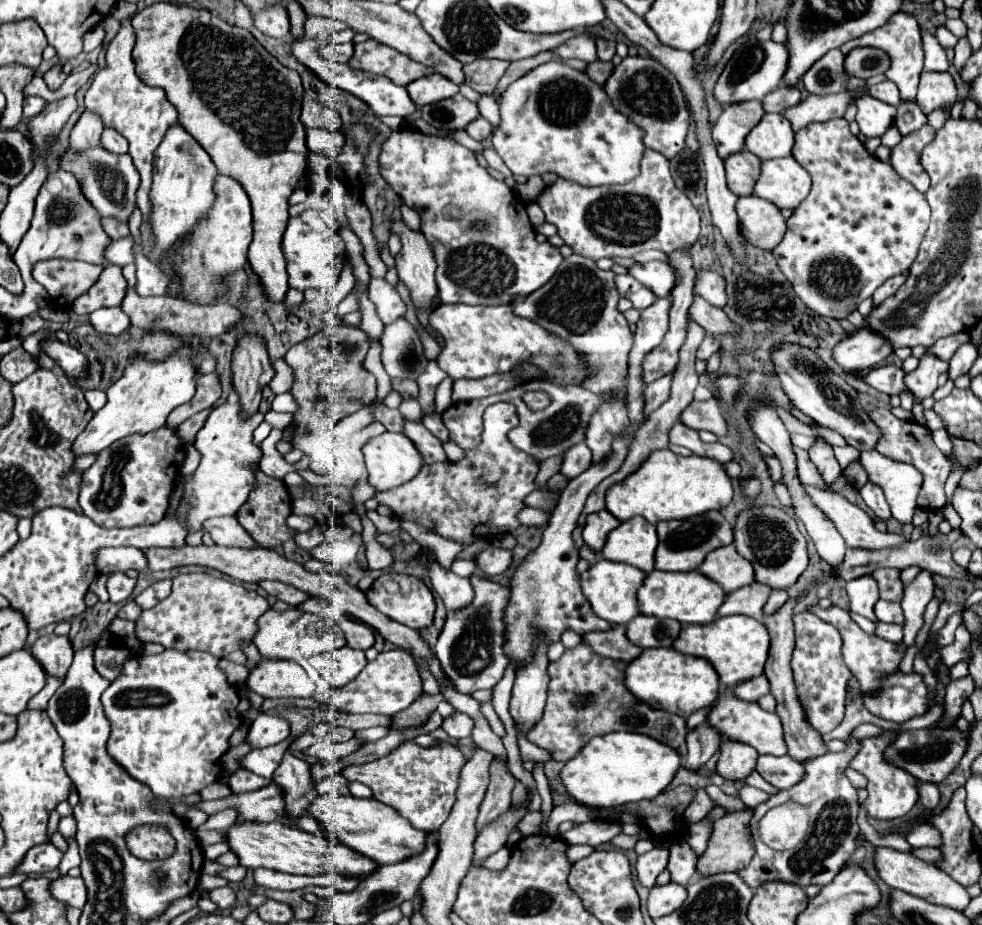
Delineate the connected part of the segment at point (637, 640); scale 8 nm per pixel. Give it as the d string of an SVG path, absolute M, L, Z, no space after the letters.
M638 615L628 623L626 637L634 645L640 645L642 649L670 647L672 641L678 637L680 627L682 625L678 621L672 621L672 619L658 619L658 617Z

